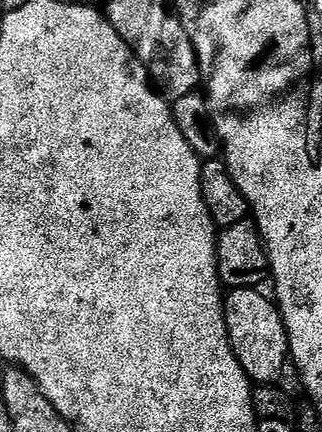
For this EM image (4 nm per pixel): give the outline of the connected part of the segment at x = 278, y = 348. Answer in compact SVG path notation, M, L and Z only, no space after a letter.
M258 287L230 289L224 297L226 326L236 359L240 359L240 367L244 367L251 382L258 385L273 385L281 382L286 365L288 369L288 362L291 360L290 340L277 304L269 296L266 298L262 291Z

